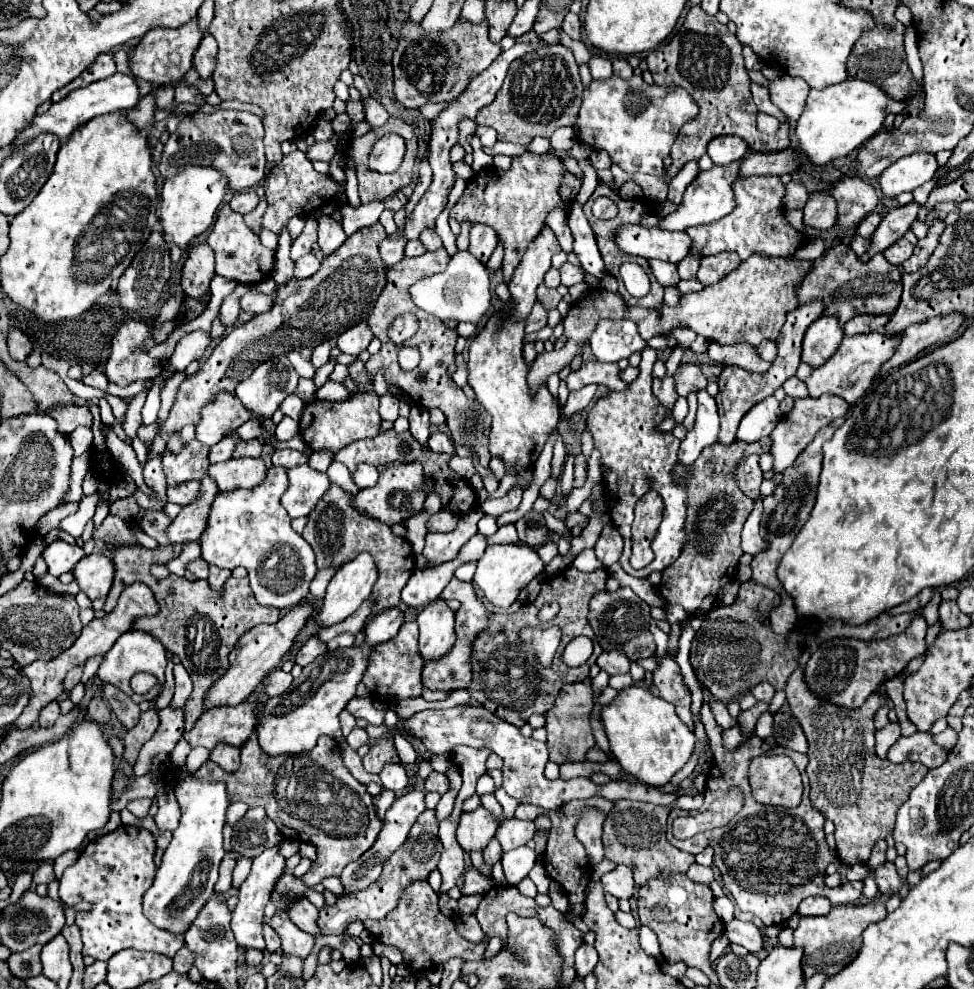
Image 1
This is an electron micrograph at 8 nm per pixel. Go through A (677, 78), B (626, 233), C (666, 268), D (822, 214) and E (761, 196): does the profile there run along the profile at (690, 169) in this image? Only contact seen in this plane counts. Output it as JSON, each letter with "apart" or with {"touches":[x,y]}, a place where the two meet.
{"A":{"touches":[682,167]},"B":"apart","C":"apart","D":"apart","E":"apart"}

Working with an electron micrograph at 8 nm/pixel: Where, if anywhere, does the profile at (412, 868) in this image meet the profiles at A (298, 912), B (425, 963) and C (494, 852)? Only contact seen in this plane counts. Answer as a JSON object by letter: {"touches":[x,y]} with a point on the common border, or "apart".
{"A":{"touches":[318,923]},"B":{"touches":[397,902]},"C":"apart"}

